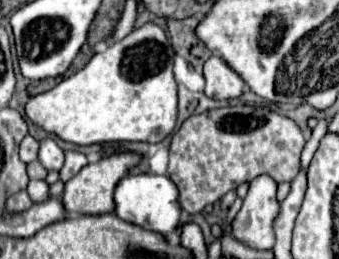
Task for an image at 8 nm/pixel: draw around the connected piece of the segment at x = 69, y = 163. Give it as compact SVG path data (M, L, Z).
M67 150L65 152L65 166L61 168L61 180L67 182L69 178L73 178L83 166L87 166L87 156L81 154L81 152L75 152L75 150Z

